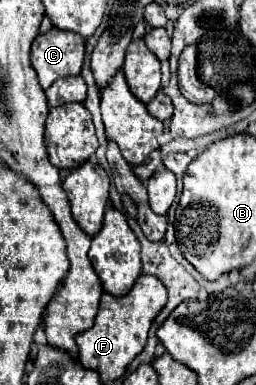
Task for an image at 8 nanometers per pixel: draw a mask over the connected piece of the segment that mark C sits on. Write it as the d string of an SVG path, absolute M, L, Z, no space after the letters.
M52 28L32 42L32 66L46 90L64 76L78 76L84 60L84 38L76 32Z

